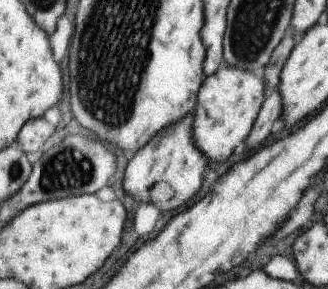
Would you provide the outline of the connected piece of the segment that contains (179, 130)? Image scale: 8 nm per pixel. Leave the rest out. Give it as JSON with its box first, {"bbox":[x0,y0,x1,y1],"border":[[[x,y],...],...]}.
{"bbox":[122,112,208,212],"border":[[[193,112],[183,121],[174,123],[158,133],[141,152],[132,158],[125,168],[122,188],[136,201],[156,204],[162,212],[174,212],[182,204],[190,202],[204,184],[204,170],[208,159],[198,150],[193,140]]]}

